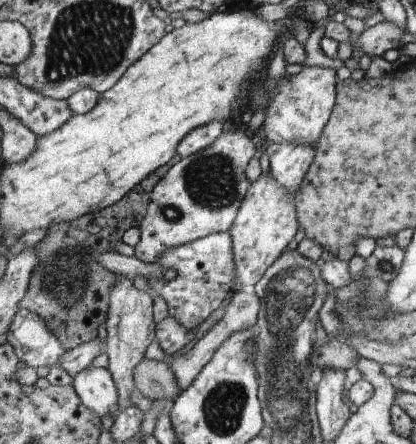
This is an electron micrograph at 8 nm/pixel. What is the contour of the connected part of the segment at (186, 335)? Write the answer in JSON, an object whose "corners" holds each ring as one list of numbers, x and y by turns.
{"corners":[[168,317,156,325,156,342,165,354,178,353,185,350,186,345,192,343,197,333,193,330,184,329,178,319]]}

